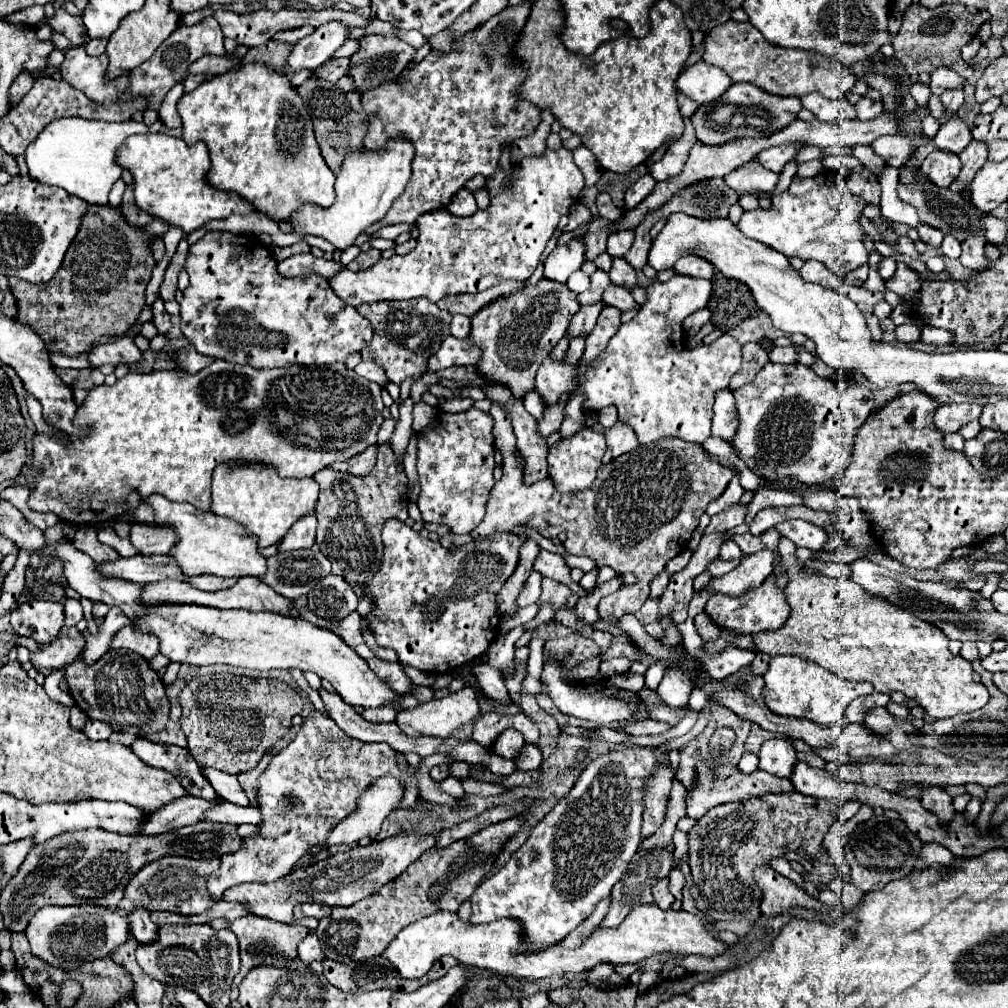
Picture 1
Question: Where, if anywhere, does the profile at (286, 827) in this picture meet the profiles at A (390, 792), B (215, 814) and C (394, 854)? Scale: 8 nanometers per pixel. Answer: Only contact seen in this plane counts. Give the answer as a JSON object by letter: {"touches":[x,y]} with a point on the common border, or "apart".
{"A":{"touches":[358,803]},"B":{"touches":[260,813]},"C":{"touches":[254,881]}}

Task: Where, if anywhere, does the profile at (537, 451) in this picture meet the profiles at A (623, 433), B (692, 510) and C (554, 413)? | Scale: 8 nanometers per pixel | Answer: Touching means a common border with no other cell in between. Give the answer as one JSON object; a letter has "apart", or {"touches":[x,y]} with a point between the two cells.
{"A":"apart","B":{"touches":[511,423]},"C":{"touches":[540,431]}}

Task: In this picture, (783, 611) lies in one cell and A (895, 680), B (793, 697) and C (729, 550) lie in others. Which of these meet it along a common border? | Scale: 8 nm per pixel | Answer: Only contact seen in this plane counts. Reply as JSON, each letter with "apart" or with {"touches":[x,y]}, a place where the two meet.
{"A":{"touches":[786,619]},"B":"apart","C":"apart"}

